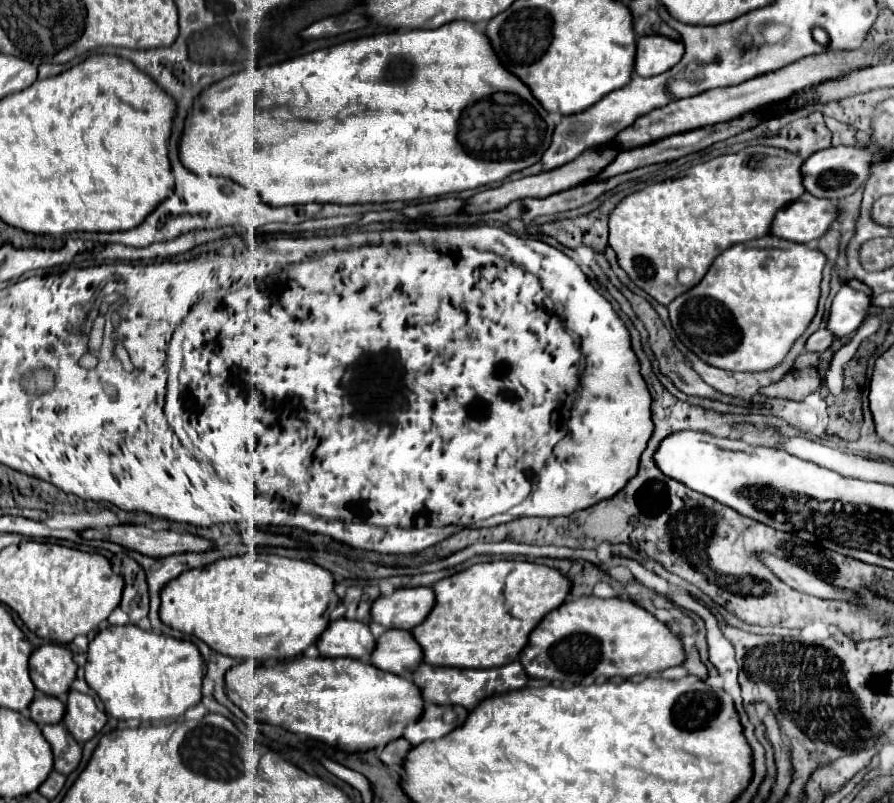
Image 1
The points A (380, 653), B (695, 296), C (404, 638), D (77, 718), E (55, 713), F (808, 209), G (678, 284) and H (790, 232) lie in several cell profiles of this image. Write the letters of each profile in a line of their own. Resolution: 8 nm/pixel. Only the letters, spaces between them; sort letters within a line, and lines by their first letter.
A C
B
D
E
F H
G

